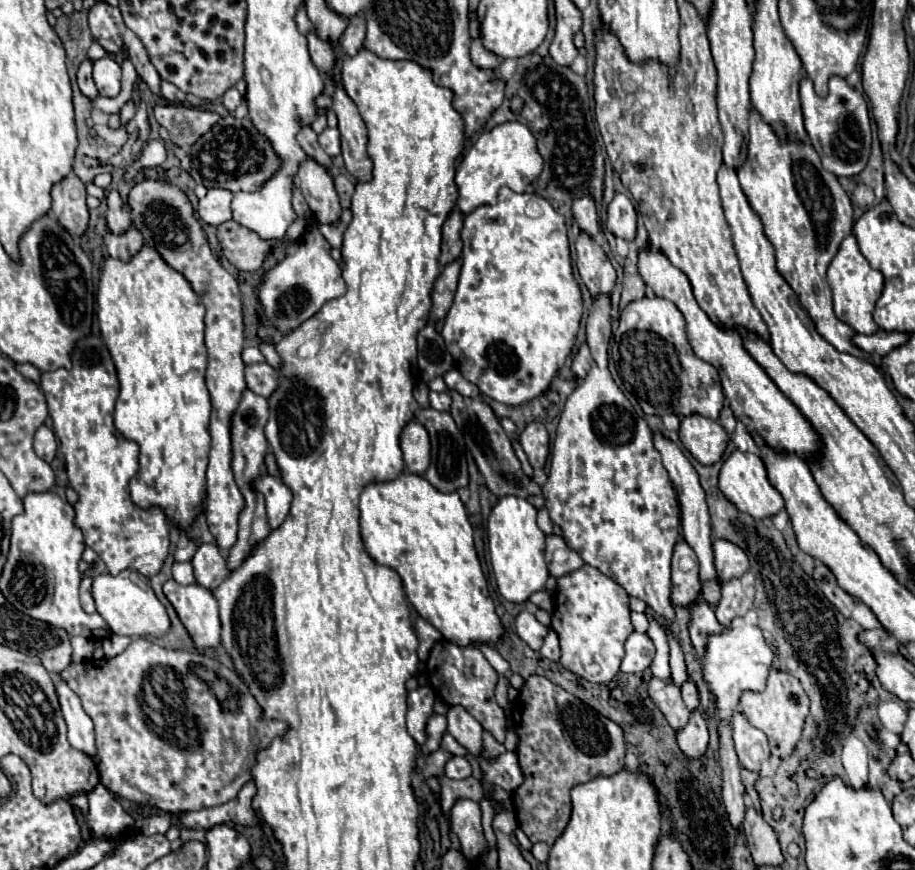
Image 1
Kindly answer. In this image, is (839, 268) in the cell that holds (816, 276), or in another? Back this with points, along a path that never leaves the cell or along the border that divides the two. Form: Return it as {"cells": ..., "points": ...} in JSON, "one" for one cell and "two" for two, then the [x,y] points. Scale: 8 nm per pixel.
{"cells":"two","points":[[853,234],[847,236],[842,241],[838,254],[832,259],[828,267],[827,280],[831,287],[833,310],[836,317],[852,327],[857,334]]}

